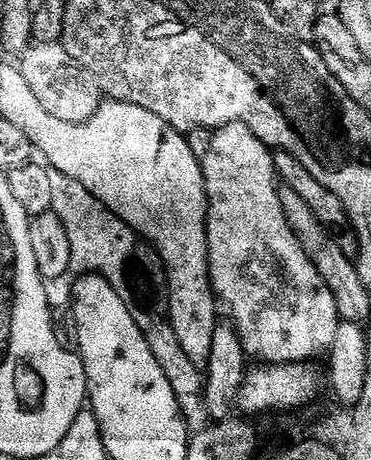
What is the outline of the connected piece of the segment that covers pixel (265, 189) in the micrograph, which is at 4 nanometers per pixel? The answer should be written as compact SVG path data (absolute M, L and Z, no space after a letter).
M243 125L227 126L216 135L213 142L213 159L207 162L205 170L205 191L209 197L209 219L207 220L207 240L209 241L209 278L213 282L213 292L217 295L220 305L229 309L232 325L241 338L241 344L245 349L246 355L250 359L258 358L261 364L268 364L273 368L289 368L294 364L305 364L312 358L321 358L330 353L337 344L337 338L341 334L342 317L335 302L335 296L331 288L319 276L315 264L307 256L305 249L301 247L301 242L297 238L296 232L291 228L287 216L283 212L281 203L281 191L279 189L279 179L277 169L273 163L273 154L268 146L257 139L251 131Z

